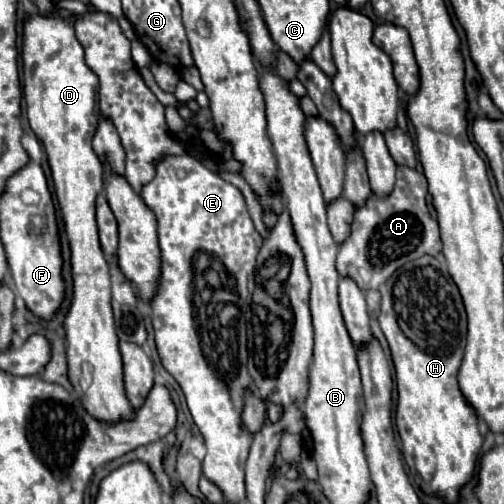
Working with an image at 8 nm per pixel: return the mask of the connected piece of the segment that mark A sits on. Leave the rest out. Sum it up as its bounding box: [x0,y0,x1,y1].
[337,166,441,290]

